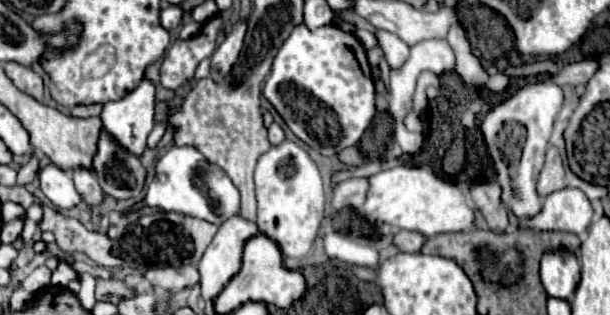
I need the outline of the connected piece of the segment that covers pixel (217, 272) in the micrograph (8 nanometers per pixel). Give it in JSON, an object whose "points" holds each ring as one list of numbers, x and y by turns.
{"points":[[235,213,231,215,217,231,217,235,213,237,211,245,207,247,203,259,199,261,199,273,201,273,201,295,203,299,215,299,223,287,229,283,229,279,233,275,237,275,237,271,241,269,241,257,243,257,243,245,247,239,251,239,253,235,257,235,257,223,247,221,243,215]]}

